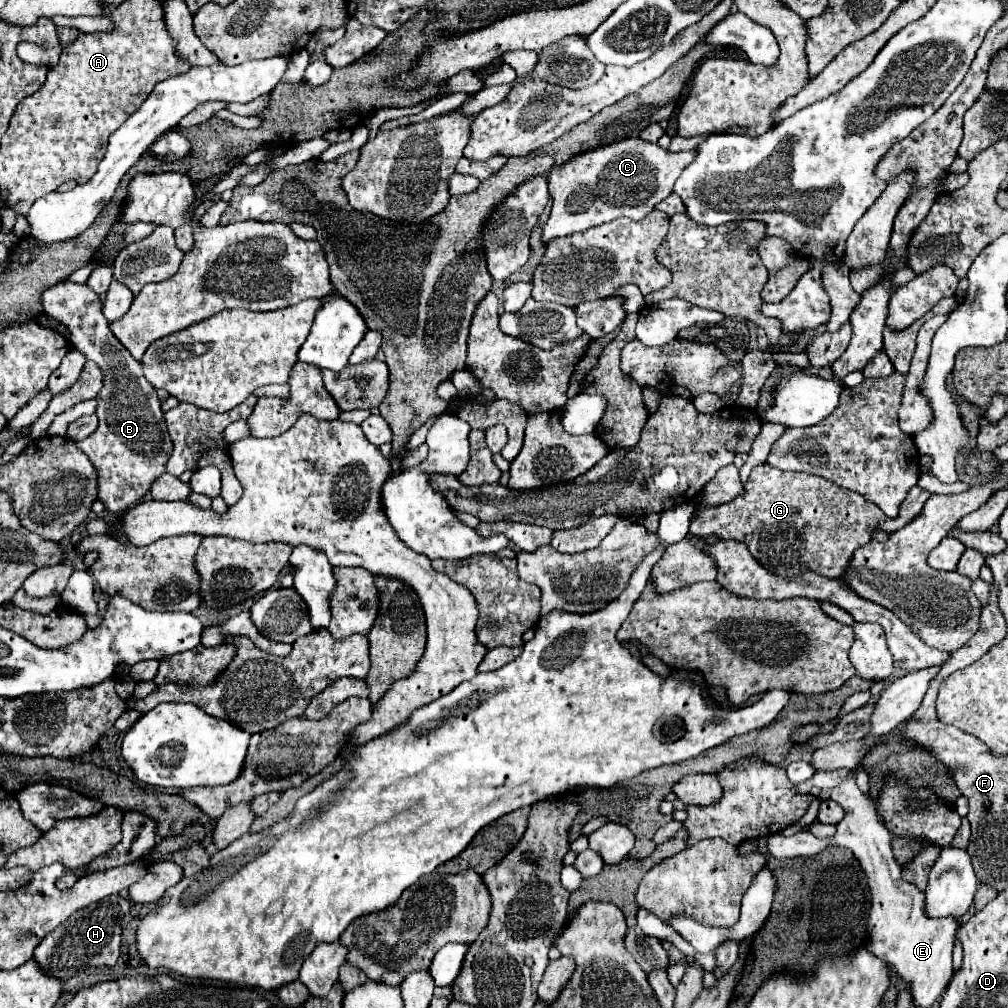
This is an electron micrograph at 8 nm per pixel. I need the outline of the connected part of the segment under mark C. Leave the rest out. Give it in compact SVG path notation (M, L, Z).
M630 138L582 152L566 164L554 166L554 170L548 172L552 210L542 228L542 242L548 244L558 236L582 232L620 216L642 220L658 202L672 194L676 178L696 154L696 150L672 152L642 138Z

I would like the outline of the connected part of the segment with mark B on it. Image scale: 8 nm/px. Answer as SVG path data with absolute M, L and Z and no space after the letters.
M58 282L50 286L42 292L42 308L50 318L62 322L70 330L72 346L88 360L96 362L104 372L106 382L96 398L100 426L94 434L76 442L76 446L98 470L98 500L118 522L122 512L138 504L148 494L150 484L166 472L166 460L172 452L172 440L156 388L144 378L142 364L114 338L108 320L102 314L100 298L86 284Z

